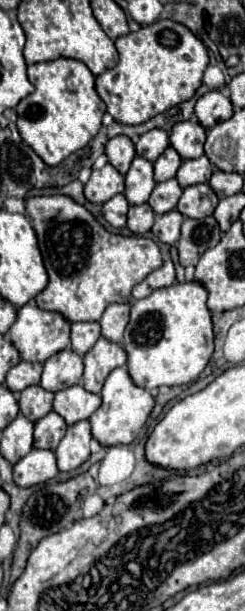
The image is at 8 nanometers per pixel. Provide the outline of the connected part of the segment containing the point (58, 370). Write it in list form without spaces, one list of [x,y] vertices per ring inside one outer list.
[[[63,349],[43,363],[43,375],[39,385],[51,393],[57,393],[61,389],[79,385],[81,377],[83,377],[83,357],[73,353],[71,349]]]

